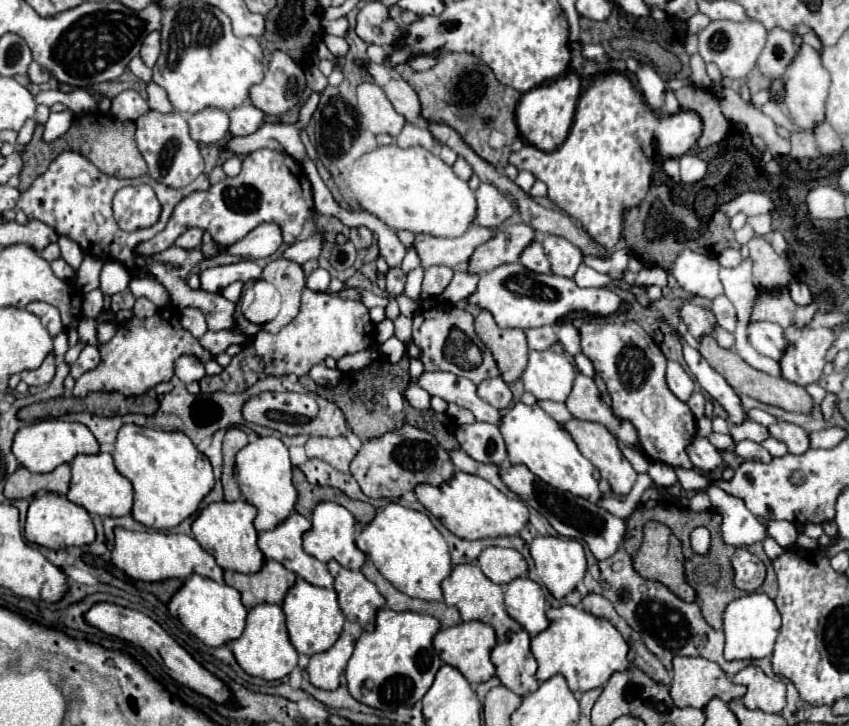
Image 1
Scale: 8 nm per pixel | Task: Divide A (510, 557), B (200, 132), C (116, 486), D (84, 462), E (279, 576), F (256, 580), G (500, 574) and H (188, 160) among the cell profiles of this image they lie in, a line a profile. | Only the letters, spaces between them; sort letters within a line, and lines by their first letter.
A G
B
C D
E F
H

